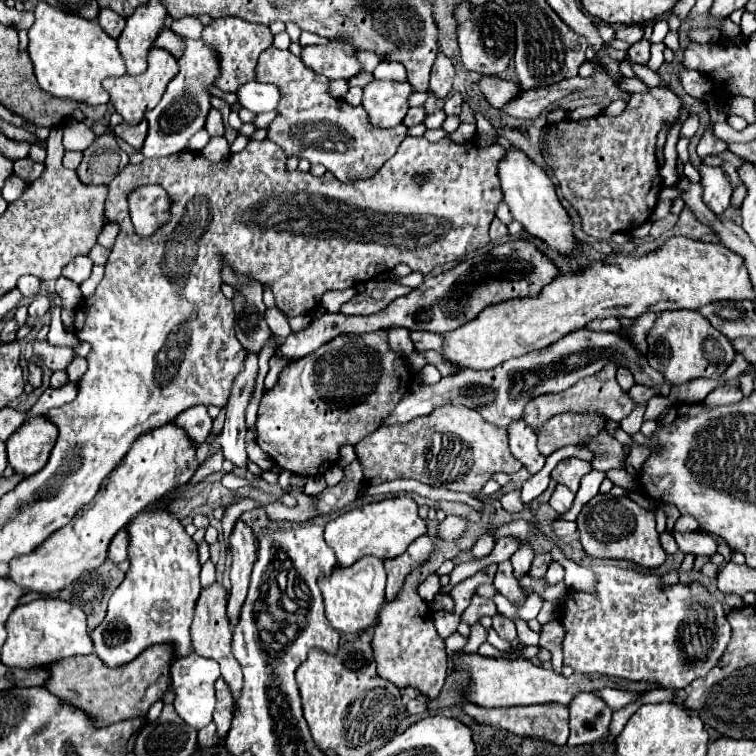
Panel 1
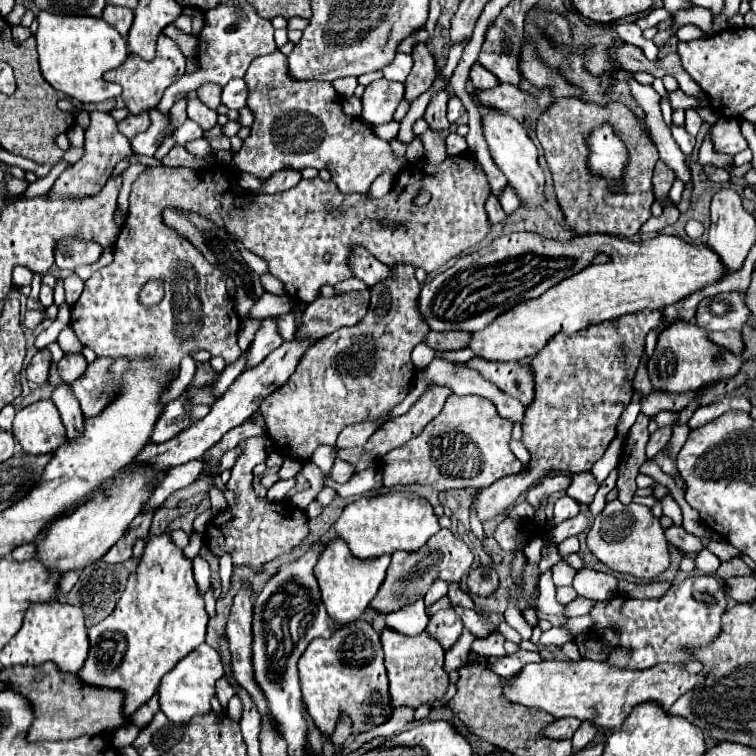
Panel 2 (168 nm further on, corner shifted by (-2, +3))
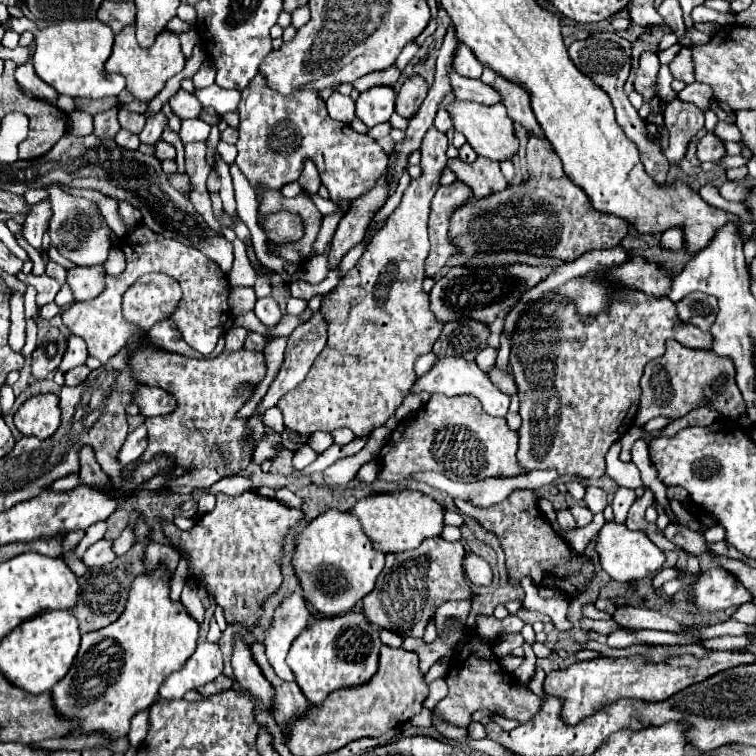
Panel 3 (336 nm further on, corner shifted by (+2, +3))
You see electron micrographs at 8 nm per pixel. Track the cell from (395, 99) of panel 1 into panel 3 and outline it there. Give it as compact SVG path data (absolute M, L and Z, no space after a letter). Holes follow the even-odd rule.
M373 86L359 94L357 98L357 118L361 118L369 128L387 122L393 114L395 90L393 86Z

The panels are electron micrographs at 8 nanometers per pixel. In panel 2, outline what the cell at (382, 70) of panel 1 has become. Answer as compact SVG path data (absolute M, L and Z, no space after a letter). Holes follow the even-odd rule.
M397 53L395 60L382 69L383 77L387 80L404 83L413 66L413 58L409 54Z

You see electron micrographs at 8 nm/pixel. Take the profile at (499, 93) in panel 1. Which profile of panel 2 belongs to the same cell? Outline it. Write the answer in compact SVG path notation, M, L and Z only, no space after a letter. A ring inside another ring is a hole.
M473 64L471 66L471 72L469 72L469 80L473 82L475 88L493 88L499 84L499 80L493 78L491 72L487 72L485 68L481 68L481 64Z

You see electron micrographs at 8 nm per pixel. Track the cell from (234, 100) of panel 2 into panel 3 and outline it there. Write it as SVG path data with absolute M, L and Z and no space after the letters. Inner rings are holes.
M217 84L203 88L203 90L195 90L195 96L201 100L203 106L215 108L215 112L219 116L237 110L239 100L241 100L239 90L225 90L225 88L219 88Z

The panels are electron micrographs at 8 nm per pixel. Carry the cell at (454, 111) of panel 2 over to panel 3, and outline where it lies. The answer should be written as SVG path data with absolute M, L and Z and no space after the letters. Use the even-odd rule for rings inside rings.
M441 108L441 110L437 112L437 116L435 116L435 126L437 126L441 132L447 132L447 130L453 126L453 120L451 120L451 116L449 116L449 112L447 112L445 108Z

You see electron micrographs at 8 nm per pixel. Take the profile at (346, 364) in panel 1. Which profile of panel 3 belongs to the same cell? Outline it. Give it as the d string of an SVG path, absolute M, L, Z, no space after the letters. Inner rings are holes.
M435 126L429 128L421 142L421 168L423 176L411 180L409 188L403 194L401 204L389 216L385 226L373 236L365 254L359 258L355 268L351 268L345 278L337 284L335 290L327 294L321 304L325 320L329 320L329 340L323 352L313 362L307 378L291 392L287 392L277 408L283 412L285 426L299 436L309 438L313 432L333 432L335 428L349 428L355 436L367 436L375 428L383 426L385 420L395 414L401 406L405 394L413 386L415 370L413 362L419 354L431 352L433 342L441 334L443 324L437 324L437 318L429 312L429 296L423 292L421 284L425 278L425 258L429 252L427 240L427 218L429 206L435 190L439 188L439 174L447 164L447 136Z

